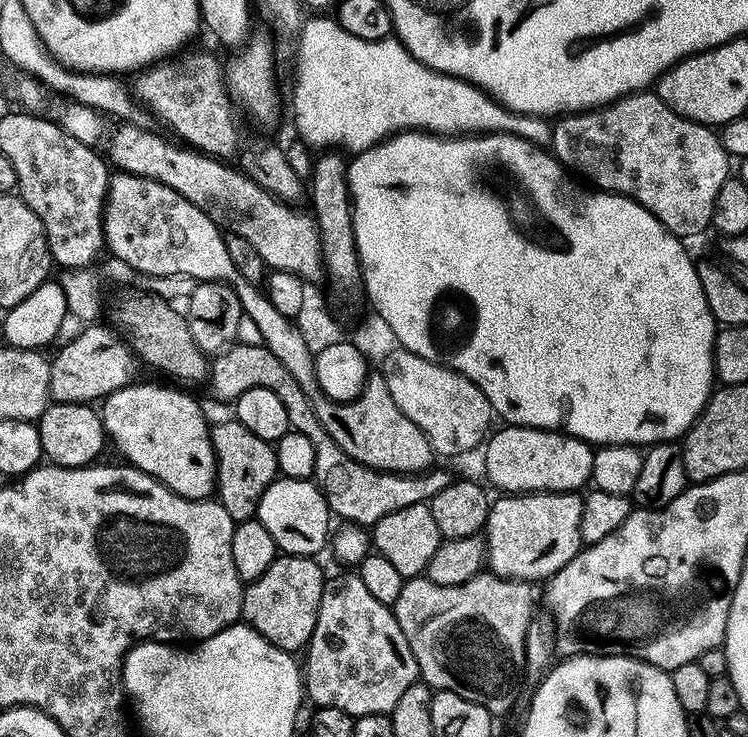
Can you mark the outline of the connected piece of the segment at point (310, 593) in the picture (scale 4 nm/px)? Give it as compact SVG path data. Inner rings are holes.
M277 555L270 570L245 587L244 601L240 607L243 623L283 652L296 654L299 648L300 651L307 649L314 634L314 622L318 622L318 606L322 602L326 579L326 572L314 561L311 555Z

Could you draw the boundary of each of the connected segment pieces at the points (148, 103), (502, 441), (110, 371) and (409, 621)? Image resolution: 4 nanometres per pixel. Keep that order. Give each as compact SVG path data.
M187 52L143 69L137 75L140 77L136 80L136 92L134 88L135 99L151 115L153 112L166 127L173 128L181 136L179 139L185 145L191 146L195 151L202 152L206 156L232 158L228 156L235 154L236 144L234 141L228 140L228 136L232 136L236 132L238 109L232 97L228 95L228 86L224 82L224 70L221 61L216 61L208 52Z
M521 424L500 427L504 428L497 427L482 448L484 472L493 489L500 488L496 490L504 494L580 492L591 481L594 448L588 441L547 428L527 428Z
M92 322L69 344L60 348L60 353L50 360L49 397L57 404L92 404L103 401L105 396L133 383L137 357L129 341L117 329L107 323Z
M491 570L458 586L438 586L421 574L405 579L394 611L418 662L419 679L436 692L453 692L486 706L500 718L516 704L524 671L526 630L534 619L532 592L523 580L507 580Z

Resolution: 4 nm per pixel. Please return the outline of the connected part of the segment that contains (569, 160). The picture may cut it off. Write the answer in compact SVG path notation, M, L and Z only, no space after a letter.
M652 90L632 92L628 96L622 96L619 100L614 100L611 104L605 104L595 110L561 115L553 124L556 125L552 128L550 151L565 169L571 170L573 173L581 172L589 180L587 183L597 189L615 192L617 196L629 196L631 200L637 200L643 208L650 210L650 214L654 214L654 218L658 218L658 222L662 222L662 226L666 226L666 230L670 230L674 236L689 238L688 236L696 236L699 232L709 231L714 206L718 198L718 190L722 190L722 182L726 182L730 178L730 172L728 172L729 154L724 148L724 143L721 142L719 135L709 125L696 124L684 116L679 116Z

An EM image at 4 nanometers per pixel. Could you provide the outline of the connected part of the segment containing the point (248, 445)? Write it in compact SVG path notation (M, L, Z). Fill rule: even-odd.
M235 418L220 420L211 425L212 445L216 455L215 499L230 514L234 522L251 520L257 515L259 500L263 492L278 477L276 470L276 449L258 434L250 434L246 426Z

